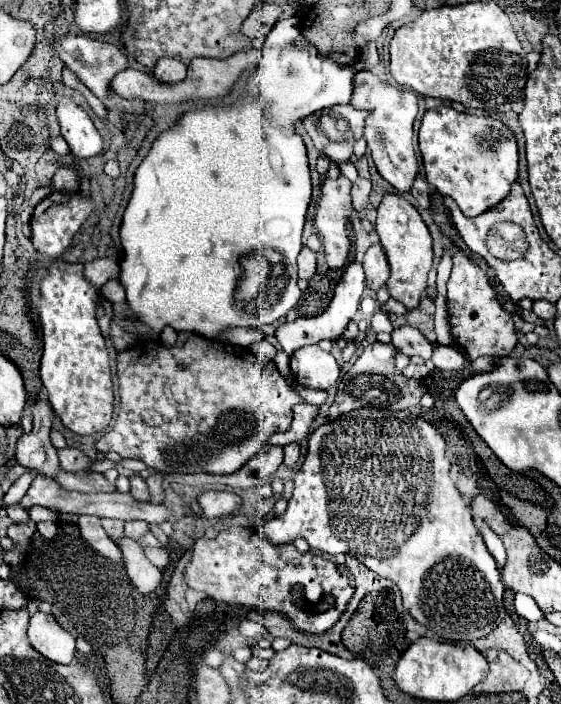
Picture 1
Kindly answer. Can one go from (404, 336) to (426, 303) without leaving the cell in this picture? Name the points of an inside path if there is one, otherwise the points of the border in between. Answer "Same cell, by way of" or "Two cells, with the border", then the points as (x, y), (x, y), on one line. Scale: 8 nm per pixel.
Two cells, with the border (394, 328), (399, 328), (403, 325), (410, 325), (411, 327), (416, 327), (430, 342), (432, 342)

